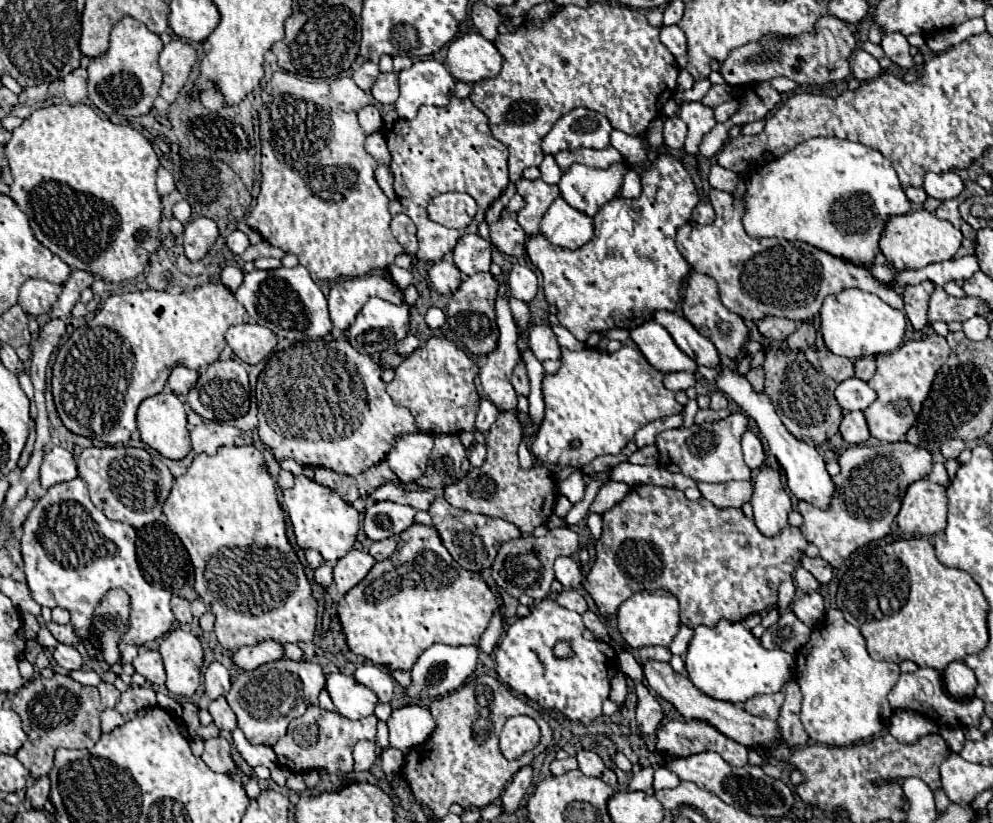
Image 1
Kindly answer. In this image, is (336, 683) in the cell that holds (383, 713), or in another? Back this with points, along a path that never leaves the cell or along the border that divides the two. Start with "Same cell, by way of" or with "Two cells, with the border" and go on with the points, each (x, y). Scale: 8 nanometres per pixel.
Two cells, with the border (354, 675), (355, 680), (357, 680), (359, 684), (362, 684), (365, 688), (369, 688), (371, 692), (375, 693), (377, 705), (375, 706), (374, 714)

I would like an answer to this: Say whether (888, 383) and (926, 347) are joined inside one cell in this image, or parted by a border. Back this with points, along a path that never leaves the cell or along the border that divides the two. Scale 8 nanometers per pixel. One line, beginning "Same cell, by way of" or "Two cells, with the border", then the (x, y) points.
Same cell, by way of (919, 358)

